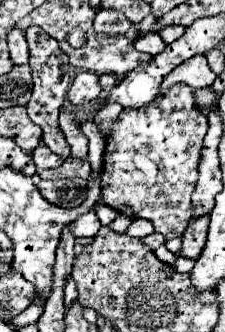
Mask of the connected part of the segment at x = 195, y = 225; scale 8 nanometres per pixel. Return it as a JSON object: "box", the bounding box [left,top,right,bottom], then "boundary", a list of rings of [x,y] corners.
{"box":[181,215,209,259],"boundary":[[[203,215],[201,219],[191,219],[191,223],[183,235],[183,249],[181,249],[183,257],[197,259],[197,255],[205,247],[207,227],[209,227],[209,215]]]}

